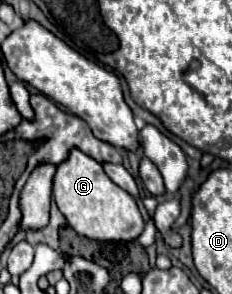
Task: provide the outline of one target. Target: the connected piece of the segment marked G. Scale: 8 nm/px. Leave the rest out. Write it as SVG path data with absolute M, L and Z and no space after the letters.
M72 151L70 157L58 165L52 195L68 225L78 235L98 241L136 241L144 231L146 223L136 199L108 179L102 165L82 151Z

